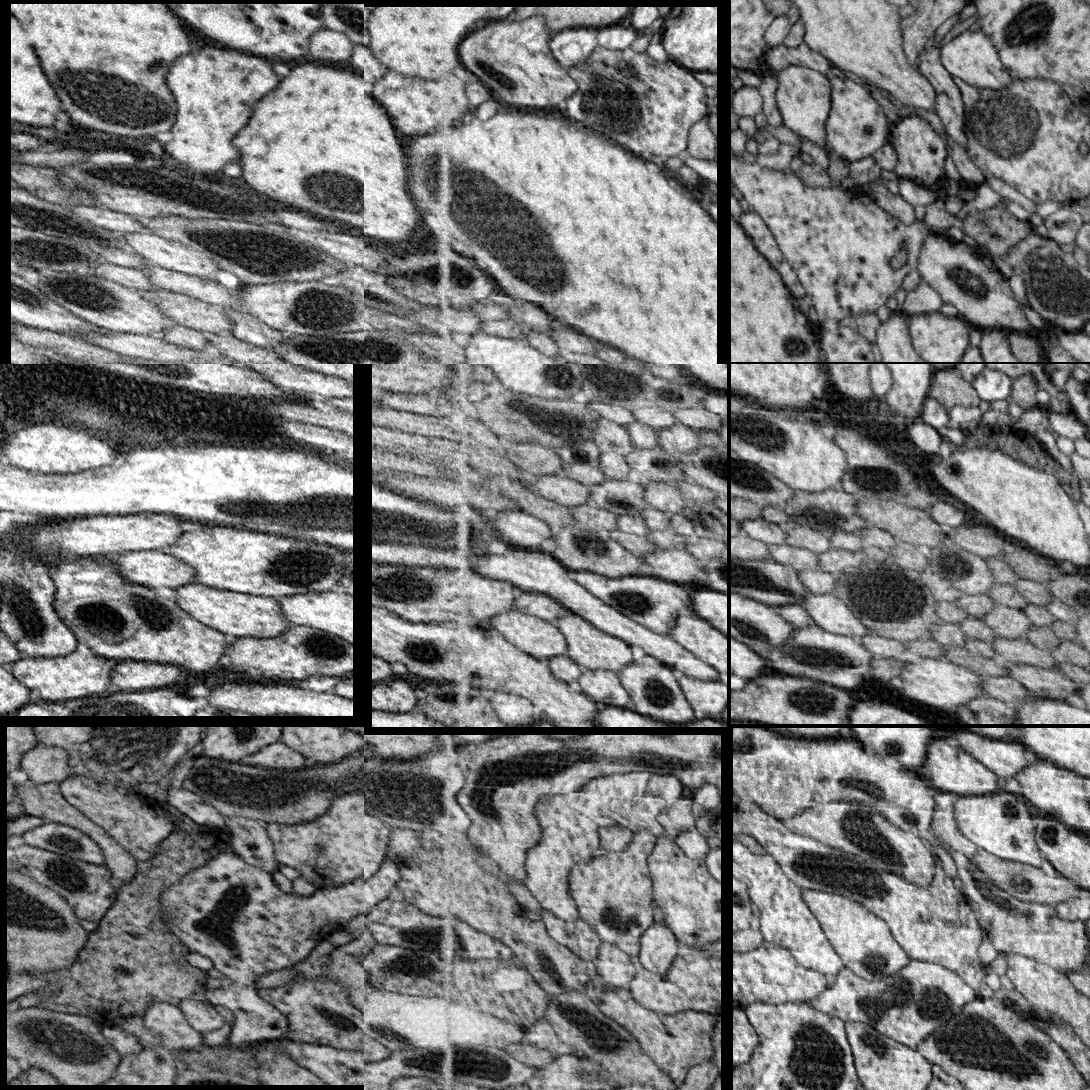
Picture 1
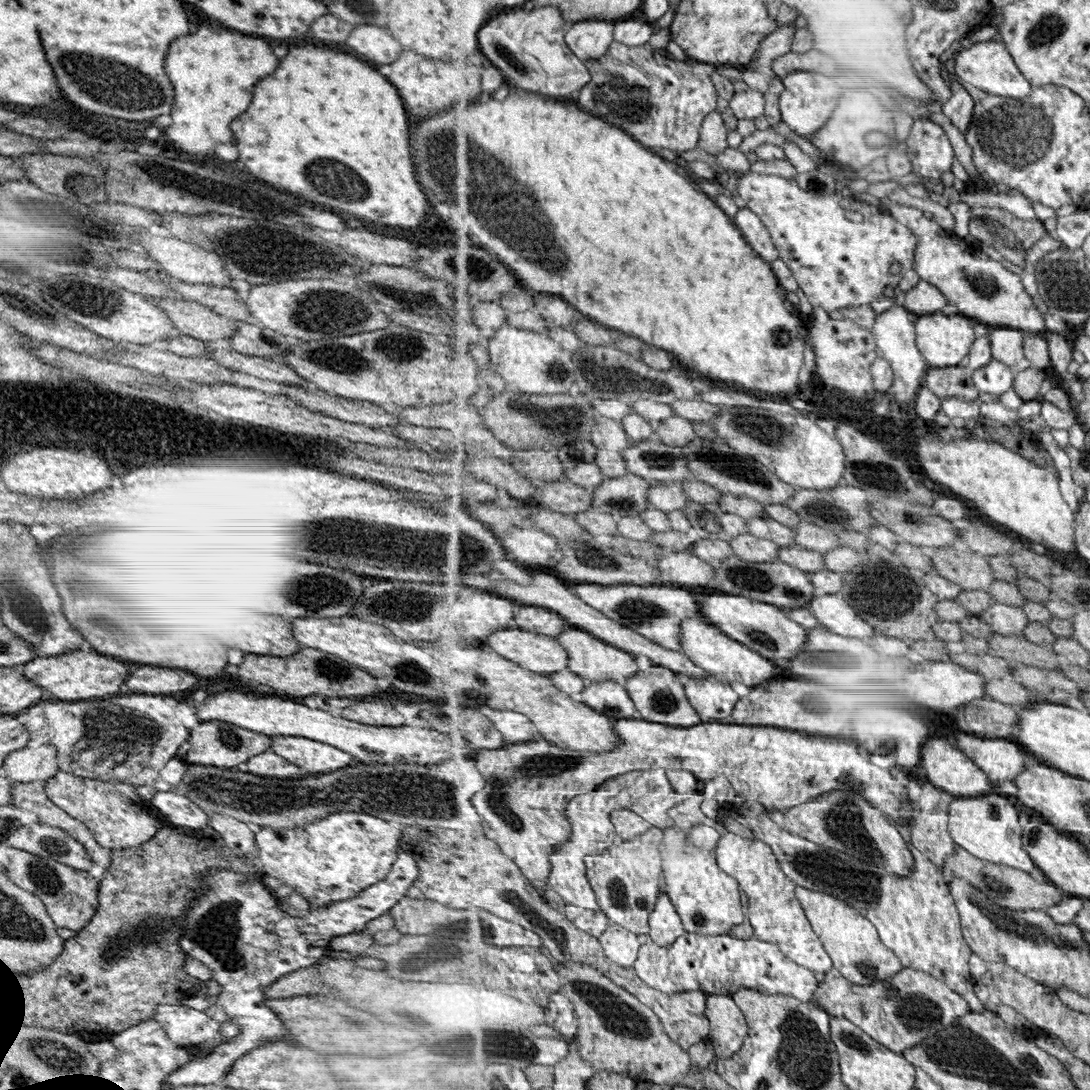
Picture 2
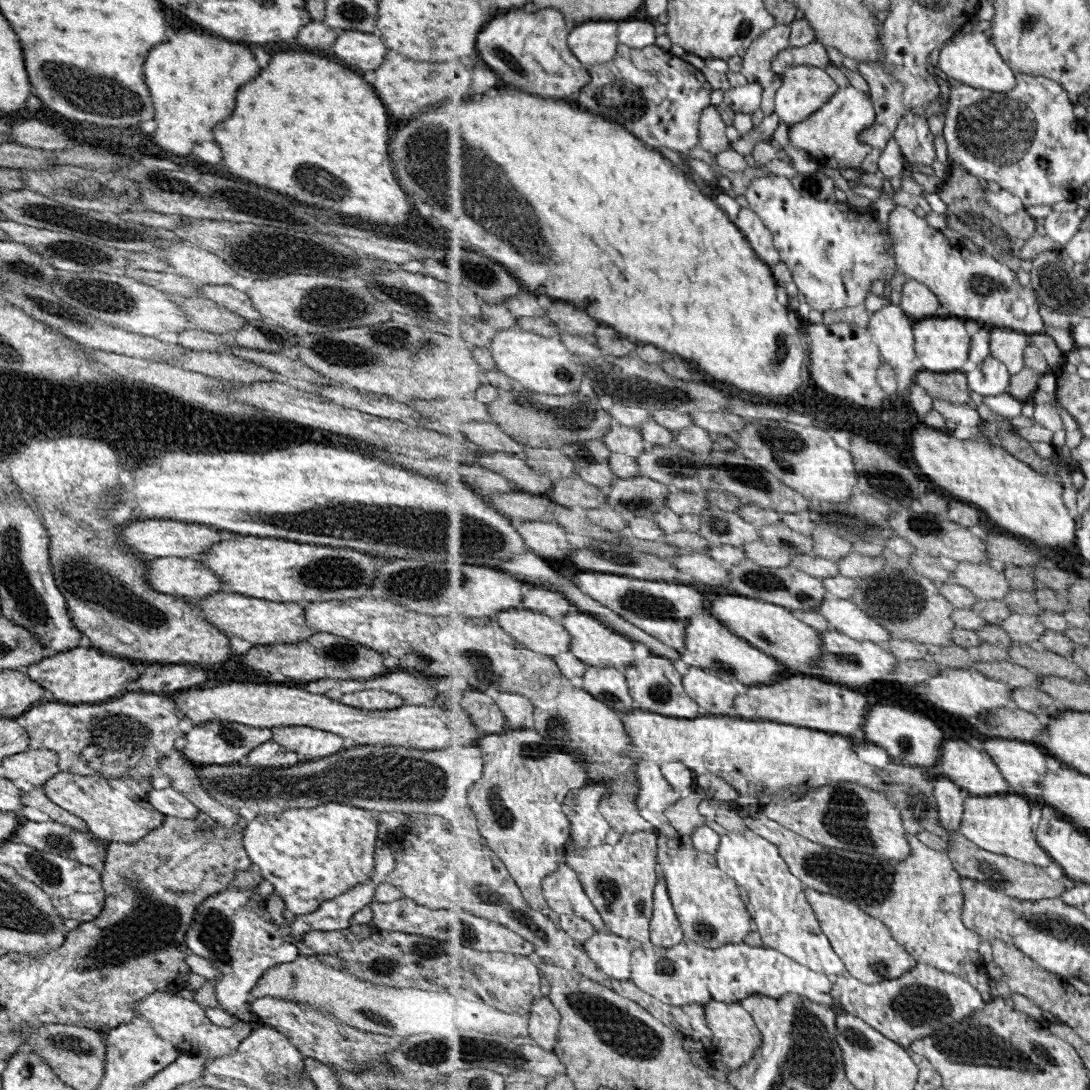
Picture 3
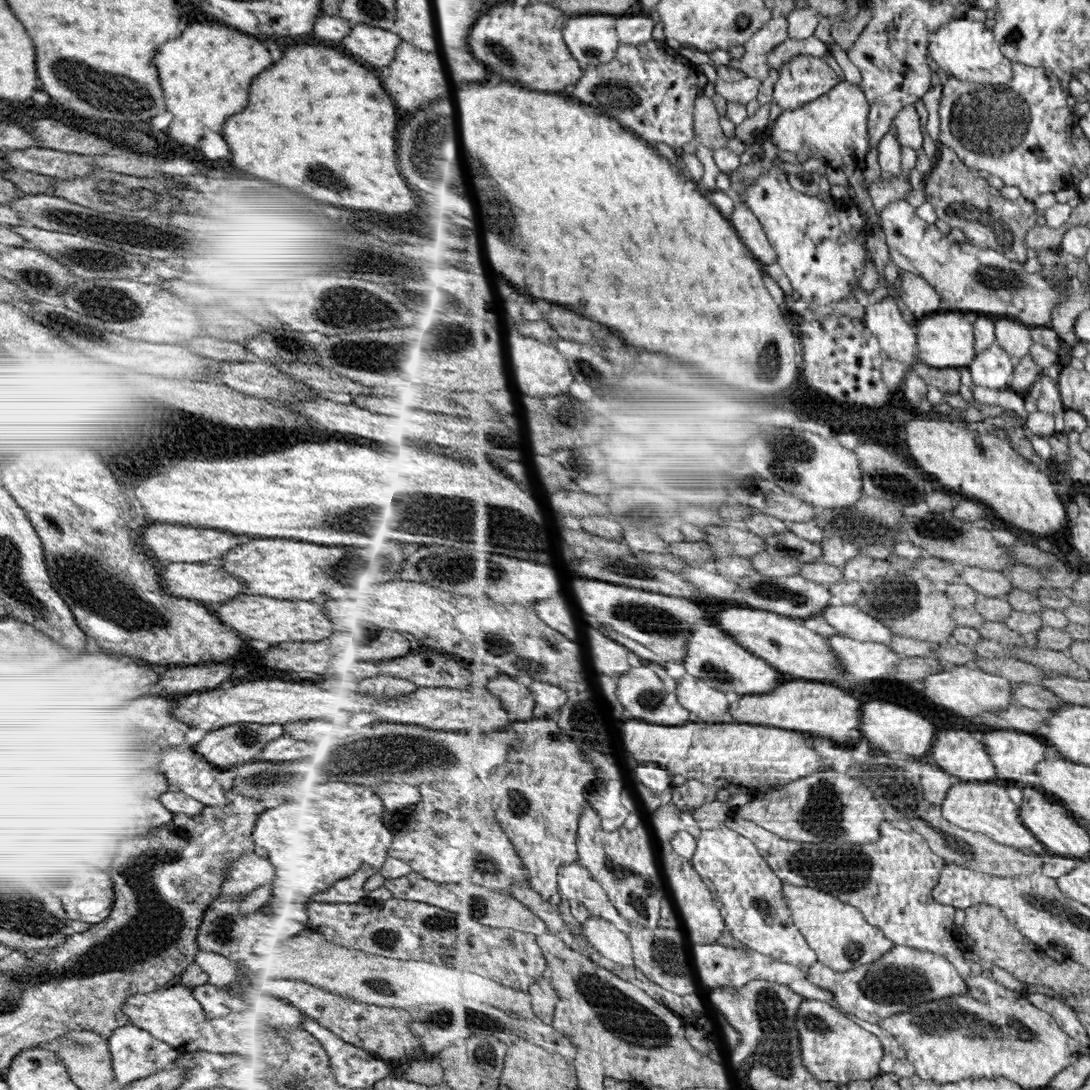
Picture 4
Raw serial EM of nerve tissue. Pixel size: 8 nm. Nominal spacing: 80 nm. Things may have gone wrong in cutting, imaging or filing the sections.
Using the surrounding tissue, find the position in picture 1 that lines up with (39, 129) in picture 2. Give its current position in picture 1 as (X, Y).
(35, 143)

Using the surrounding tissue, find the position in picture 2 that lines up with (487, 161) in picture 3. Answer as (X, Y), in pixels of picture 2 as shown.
(492, 157)

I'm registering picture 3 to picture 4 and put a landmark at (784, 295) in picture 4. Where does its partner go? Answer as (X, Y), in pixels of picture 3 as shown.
(788, 295)

